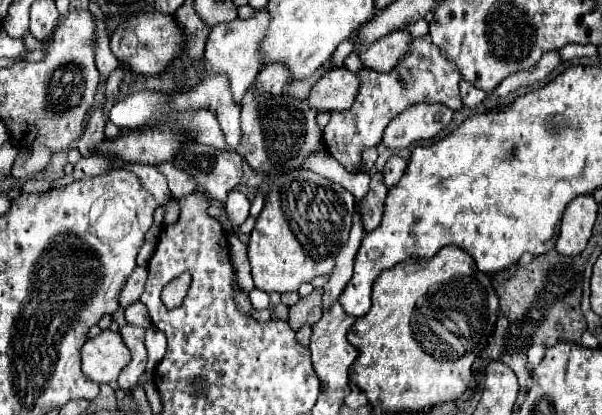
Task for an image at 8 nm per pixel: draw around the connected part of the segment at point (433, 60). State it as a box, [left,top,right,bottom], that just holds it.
[324,35,464,173]

